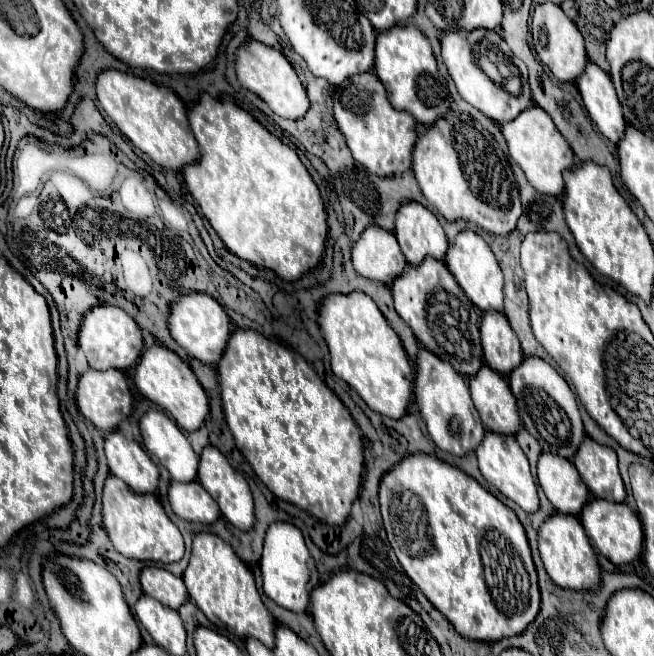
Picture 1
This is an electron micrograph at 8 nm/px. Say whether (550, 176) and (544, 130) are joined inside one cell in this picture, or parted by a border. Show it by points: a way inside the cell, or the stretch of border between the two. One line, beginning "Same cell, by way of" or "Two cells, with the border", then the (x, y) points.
Same cell, by way of (541, 153)

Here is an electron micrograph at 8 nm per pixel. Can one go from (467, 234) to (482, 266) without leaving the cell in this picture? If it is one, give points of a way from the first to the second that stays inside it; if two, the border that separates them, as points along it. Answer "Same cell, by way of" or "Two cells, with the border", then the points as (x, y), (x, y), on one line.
Same cell, by way of (472, 255)

